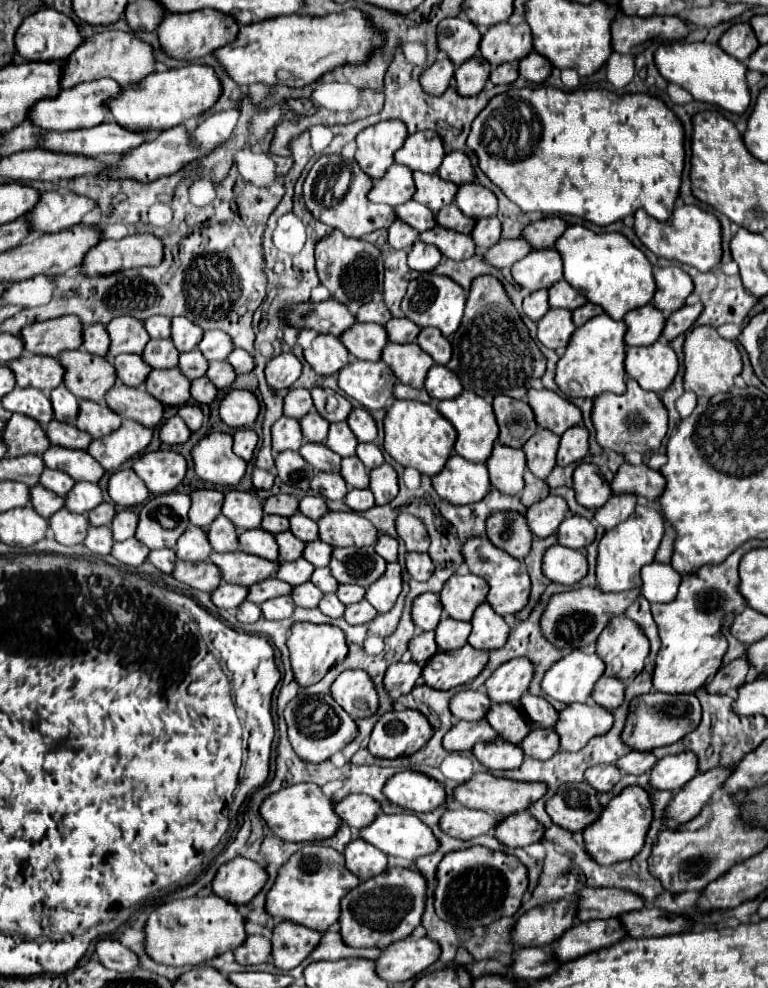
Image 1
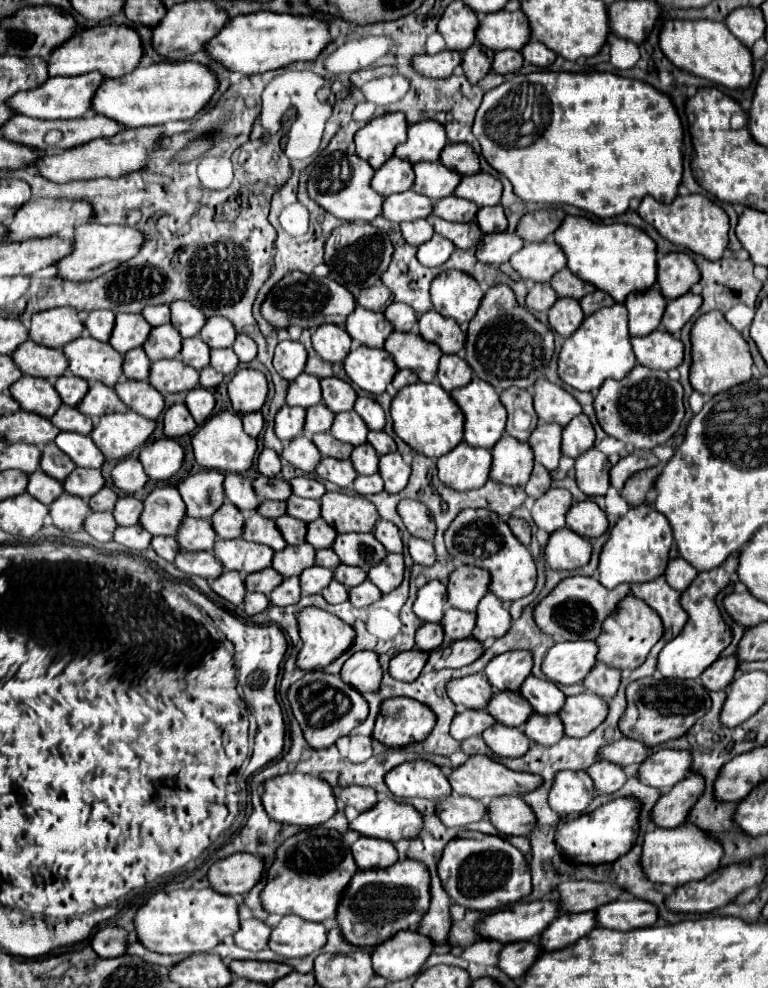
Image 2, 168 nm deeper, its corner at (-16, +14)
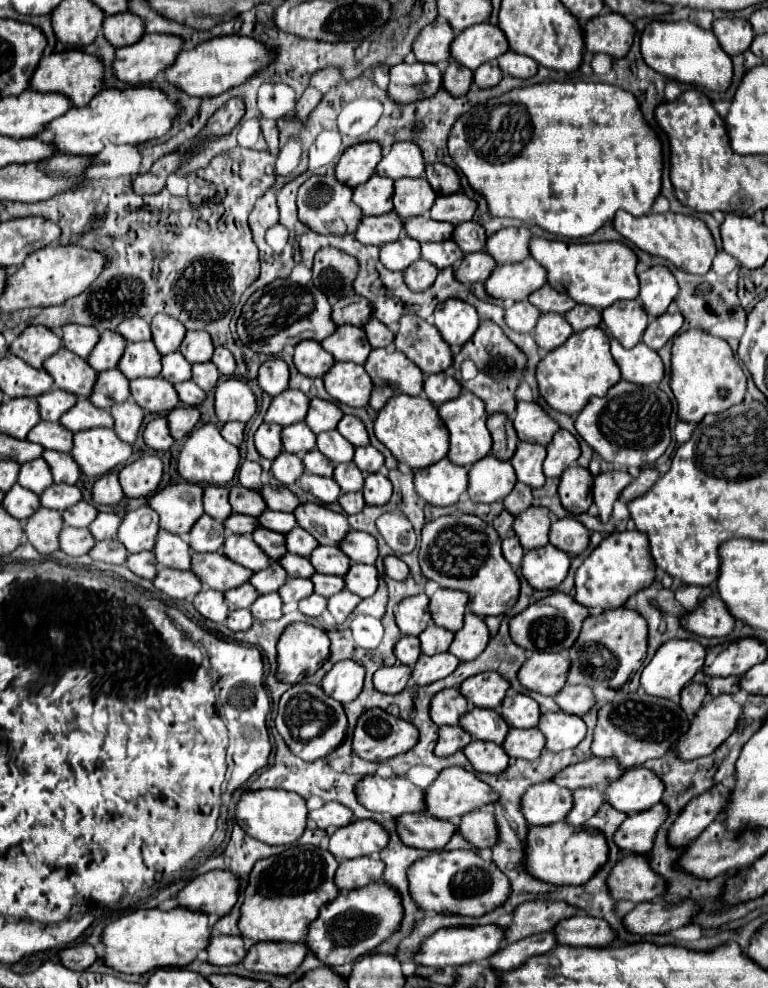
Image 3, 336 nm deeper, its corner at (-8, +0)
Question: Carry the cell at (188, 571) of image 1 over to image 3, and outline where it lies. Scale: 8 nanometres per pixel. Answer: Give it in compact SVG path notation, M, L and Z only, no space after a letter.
M158 566L154 586L174 600L192 600L202 590L202 582L192 570L172 570L168 566Z

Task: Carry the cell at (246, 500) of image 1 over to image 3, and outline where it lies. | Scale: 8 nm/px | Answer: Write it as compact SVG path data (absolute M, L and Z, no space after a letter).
M206 486L204 488L204 512L220 522L224 522L228 514L232 514L226 486Z

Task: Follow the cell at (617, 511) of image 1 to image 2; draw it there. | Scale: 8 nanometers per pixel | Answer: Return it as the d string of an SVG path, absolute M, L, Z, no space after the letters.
M656 466L632 474L632 476L626 480L626 484L624 484L624 488L620 490L620 494L622 494L630 504L634 504L634 506L644 504L644 496L646 496L646 492L652 488L652 484L656 482L656 476L658 476L658 474L660 474L660 472L658 472Z

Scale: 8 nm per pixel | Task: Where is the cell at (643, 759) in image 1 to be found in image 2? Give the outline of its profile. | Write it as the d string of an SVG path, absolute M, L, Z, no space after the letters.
M620 738L618 742L612 742L612 744L606 744L604 748L600 748L596 754L596 760L608 760L612 764L626 768L626 766L640 764L646 760L646 746L642 746L636 740Z

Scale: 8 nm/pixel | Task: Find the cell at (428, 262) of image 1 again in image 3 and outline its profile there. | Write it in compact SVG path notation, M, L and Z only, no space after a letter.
M416 260L412 266L408 266L404 270L404 280L408 282L408 288L414 290L414 292L422 292L426 288L432 286L432 282L436 280L436 266L432 266L430 262L422 262L422 260Z

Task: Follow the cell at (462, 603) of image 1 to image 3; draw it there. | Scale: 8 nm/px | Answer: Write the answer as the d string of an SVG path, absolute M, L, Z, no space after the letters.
M438 588L436 594L430 598L430 614L434 624L458 632L460 626L464 626L462 618L466 612L466 604L468 604L468 594L464 594L462 590Z

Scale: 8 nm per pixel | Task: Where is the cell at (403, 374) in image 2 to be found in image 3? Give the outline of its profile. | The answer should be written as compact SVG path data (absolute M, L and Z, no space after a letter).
M374 386L368 406L370 406L372 410L380 410L394 394L396 394L396 390L394 390L392 386Z

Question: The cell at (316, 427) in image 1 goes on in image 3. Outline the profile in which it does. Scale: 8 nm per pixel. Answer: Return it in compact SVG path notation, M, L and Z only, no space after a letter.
M298 422L298 424L284 428L282 444L288 452L302 456L316 448L316 434L312 434L312 430L308 430L306 422Z

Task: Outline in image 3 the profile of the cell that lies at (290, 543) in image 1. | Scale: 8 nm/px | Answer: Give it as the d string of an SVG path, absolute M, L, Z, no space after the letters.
M256 528L256 532L252 534L252 538L256 540L256 544L272 558L272 560L280 560L288 550L286 550L286 536L284 534L276 534L274 530L264 530L264 528Z

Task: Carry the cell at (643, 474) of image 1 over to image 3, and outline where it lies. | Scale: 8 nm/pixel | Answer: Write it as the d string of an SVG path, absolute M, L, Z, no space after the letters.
M626 470L602 472L596 478L596 500L594 502L598 506L598 516L602 522L608 522L614 502L618 500L622 488L626 488L630 482L632 482L632 476Z

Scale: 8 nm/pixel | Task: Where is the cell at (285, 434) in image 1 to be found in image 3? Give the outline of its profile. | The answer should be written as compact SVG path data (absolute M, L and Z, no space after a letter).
M262 424L256 430L256 450L264 456L274 460L282 452L282 426L272 426L272 424Z

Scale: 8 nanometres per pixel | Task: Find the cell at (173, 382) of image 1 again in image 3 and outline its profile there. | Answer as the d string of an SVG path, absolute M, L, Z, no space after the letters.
M136 378L130 382L132 400L146 412L170 412L180 404L176 398L174 384L164 382L164 378Z

